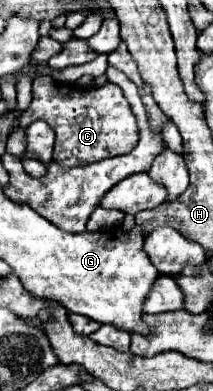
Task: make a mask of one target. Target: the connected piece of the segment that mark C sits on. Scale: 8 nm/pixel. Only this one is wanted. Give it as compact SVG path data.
M36 76L32 84L32 104L20 114L20 126L28 128L34 120L46 120L54 132L54 160L64 166L80 166L104 158L128 154L138 144L138 122L122 94L120 86L106 82L104 86L62 84L50 76Z

